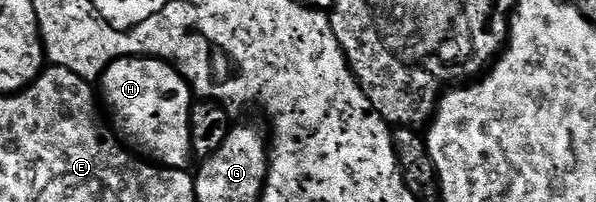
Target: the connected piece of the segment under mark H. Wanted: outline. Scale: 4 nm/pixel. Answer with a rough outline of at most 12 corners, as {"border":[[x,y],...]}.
{"border":[[117,59],[113,130],[163,167],[191,166],[192,92],[174,64]]}

